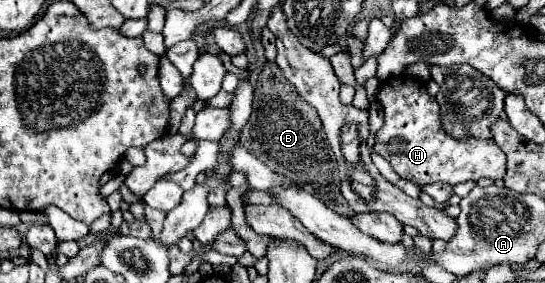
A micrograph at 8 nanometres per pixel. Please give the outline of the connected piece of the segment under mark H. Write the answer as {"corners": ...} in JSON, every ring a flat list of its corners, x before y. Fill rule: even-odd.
{"corners":[[408,75,390,77,382,83,378,91,378,103,384,109,384,125,376,133,374,151,382,155,392,169,416,185,426,183,448,183,458,185,464,181,478,181,480,177,498,179,506,173,506,155,494,139,470,137,466,141,456,141,442,127,440,105,426,91,426,83]]}

